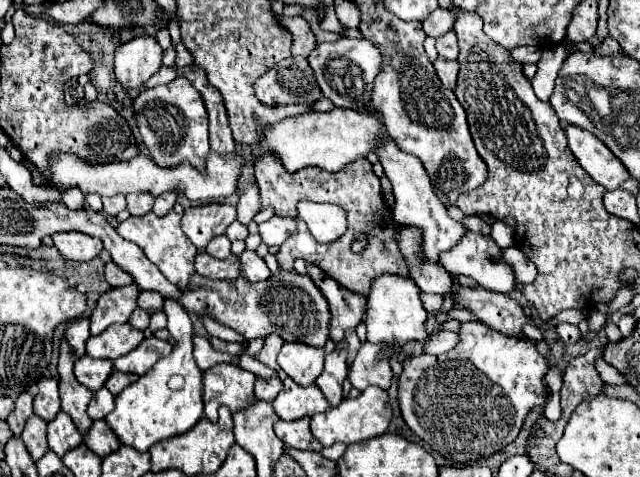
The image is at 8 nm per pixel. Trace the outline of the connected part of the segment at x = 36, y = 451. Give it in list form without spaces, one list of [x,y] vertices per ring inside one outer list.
[[[32,415],[26,421],[26,427],[22,431],[22,441],[26,443],[28,453],[32,455],[34,461],[38,461],[46,451],[48,451],[48,441],[46,441],[46,421],[40,419],[38,415]]]

